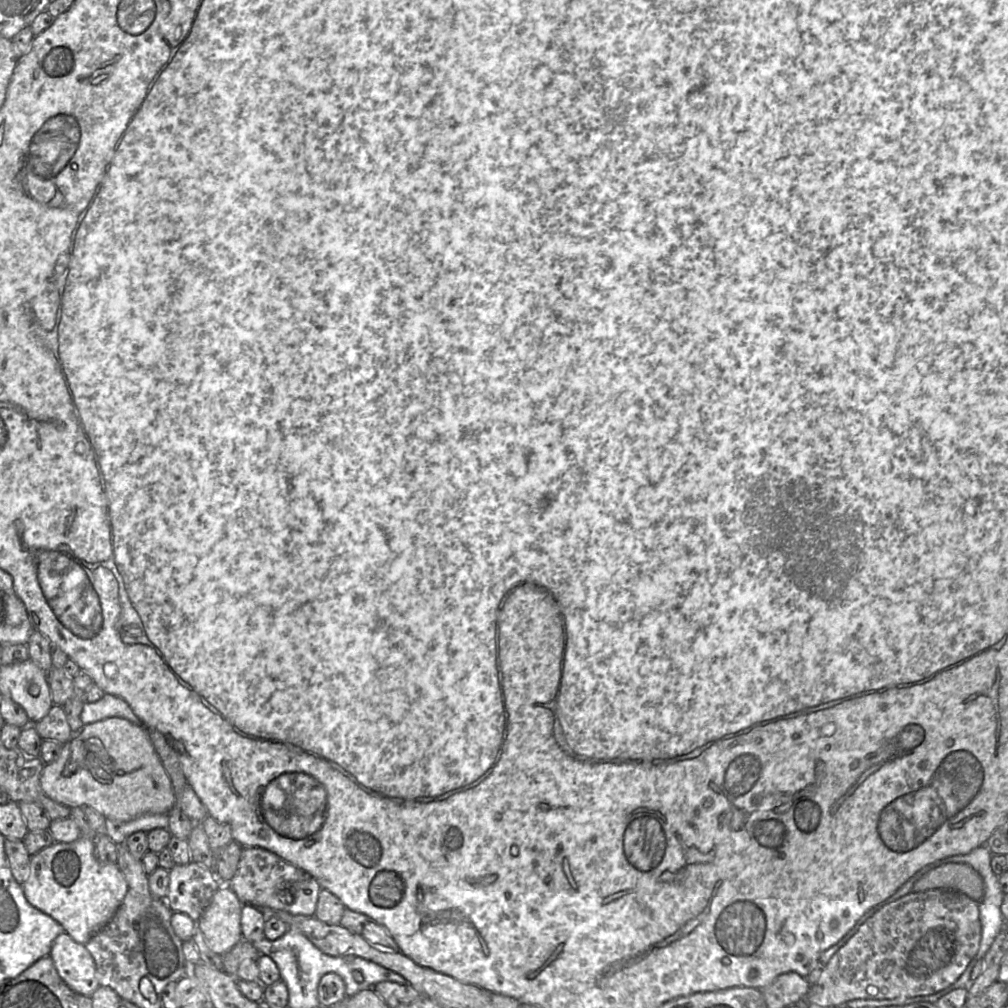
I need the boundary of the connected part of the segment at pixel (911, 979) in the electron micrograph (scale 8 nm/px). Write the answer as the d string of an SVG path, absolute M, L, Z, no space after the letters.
M950 889L910 892L863 923L830 958L802 1003L844 1006L855 999L896 999L935 994L952 985L977 954L982 936L978 904Z

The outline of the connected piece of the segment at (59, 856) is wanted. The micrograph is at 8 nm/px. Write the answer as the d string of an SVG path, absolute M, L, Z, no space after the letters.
M81 836L74 842L54 842L31 856L29 875L23 883L27 901L57 921L77 943L86 944L114 916L129 889L117 863L102 863L95 857L95 838Z

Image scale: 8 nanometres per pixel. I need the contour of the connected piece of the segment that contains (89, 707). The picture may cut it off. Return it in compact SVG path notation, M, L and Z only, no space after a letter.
M107 693L96 702L85 702L80 715L84 725L110 717L122 717L135 724L141 723L125 700Z

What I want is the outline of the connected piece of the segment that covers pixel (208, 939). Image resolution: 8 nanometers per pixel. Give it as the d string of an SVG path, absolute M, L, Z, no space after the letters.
M221 885L197 921L207 946L223 955L243 940L241 911L243 903L227 885Z

